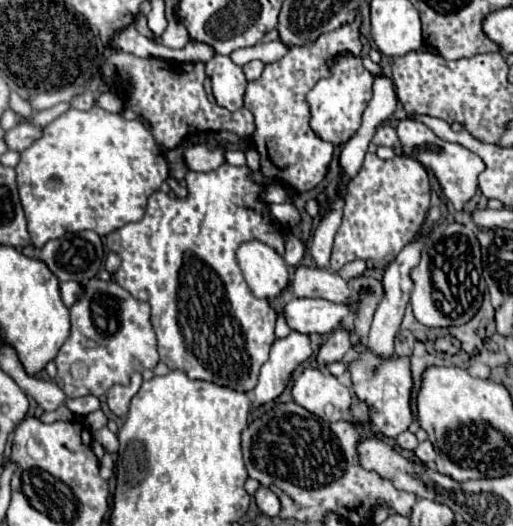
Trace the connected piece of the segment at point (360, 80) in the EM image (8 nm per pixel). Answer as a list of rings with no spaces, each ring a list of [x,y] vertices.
[[[343,56],[331,68],[331,78],[319,80],[311,92],[307,94],[307,102],[311,106],[311,128],[333,144],[347,142],[361,124],[361,116],[365,112],[367,100],[373,92],[373,76],[363,68],[361,58]]]

